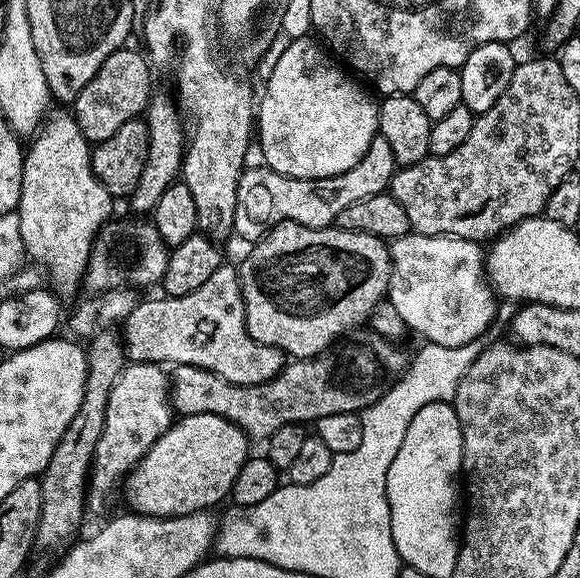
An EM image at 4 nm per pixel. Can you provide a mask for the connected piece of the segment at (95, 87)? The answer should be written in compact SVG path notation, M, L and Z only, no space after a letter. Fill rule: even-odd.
M122 46L114 50L107 62L95 70L95 78L91 78L91 82L79 90L79 98L75 98L71 105L79 130L83 130L83 138L87 138L90 145L102 144L125 123L138 119L149 106L154 91L153 80L149 77L150 61L140 51L137 53L129 47Z

